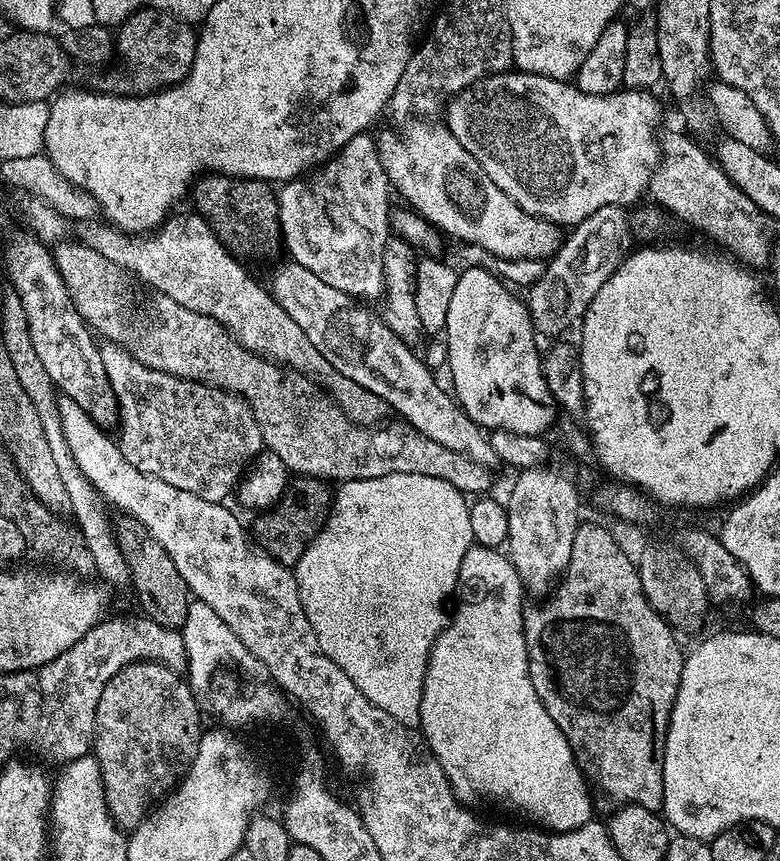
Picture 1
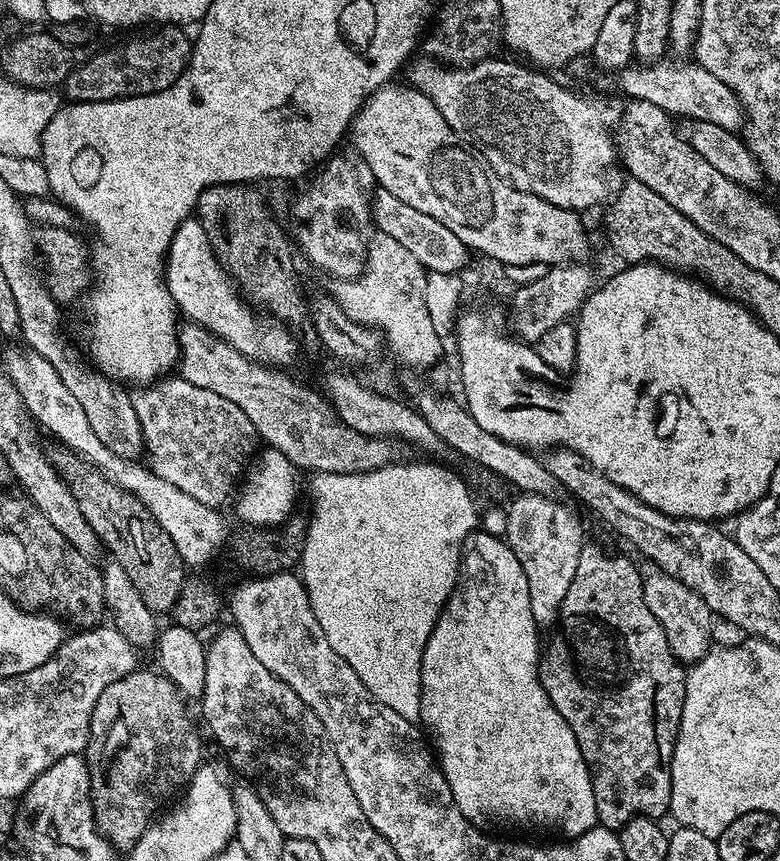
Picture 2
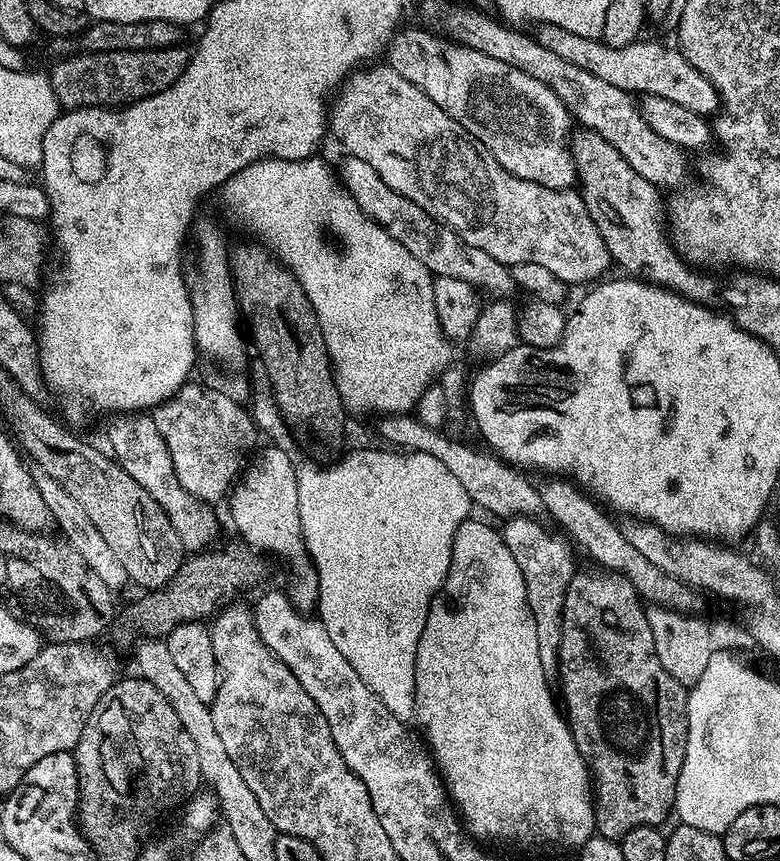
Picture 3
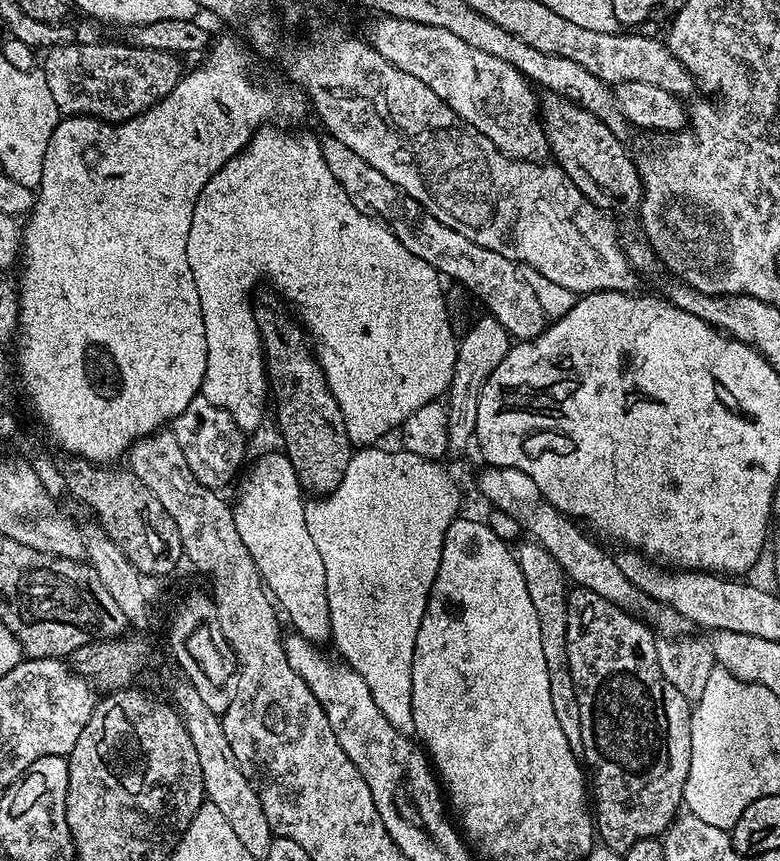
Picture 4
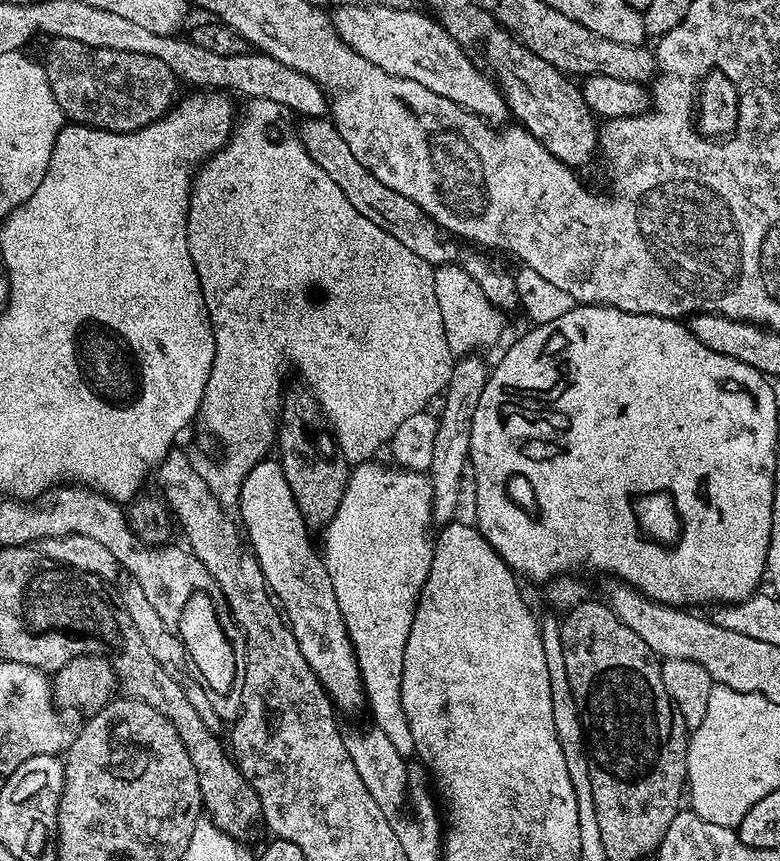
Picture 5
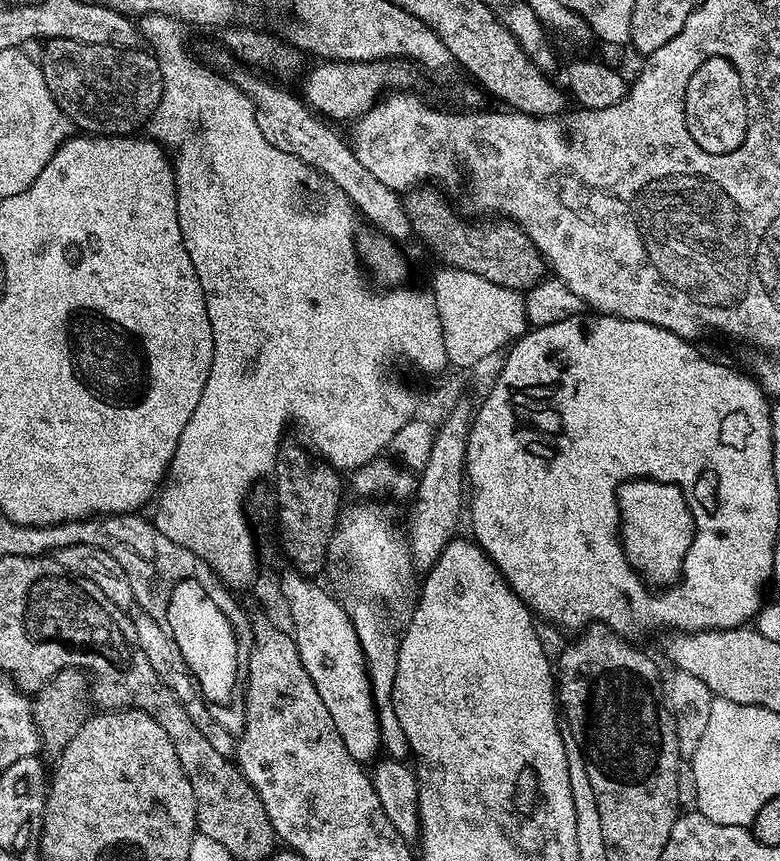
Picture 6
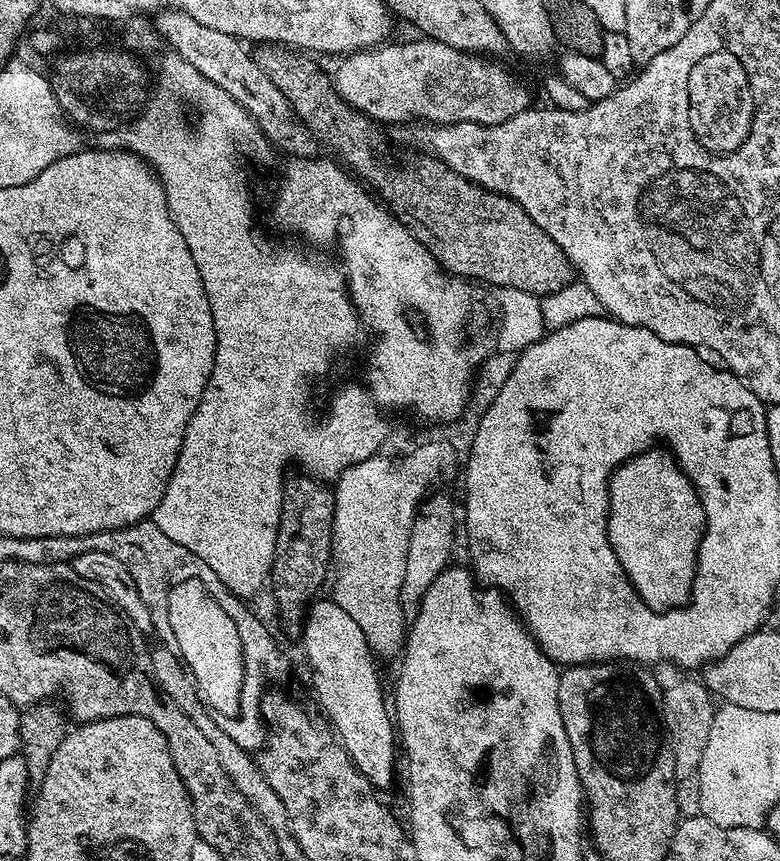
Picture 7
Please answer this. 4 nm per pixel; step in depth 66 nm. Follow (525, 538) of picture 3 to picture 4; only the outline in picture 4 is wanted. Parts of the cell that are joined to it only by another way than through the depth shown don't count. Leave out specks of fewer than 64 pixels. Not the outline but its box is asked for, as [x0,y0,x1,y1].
[515,542,583,753]

